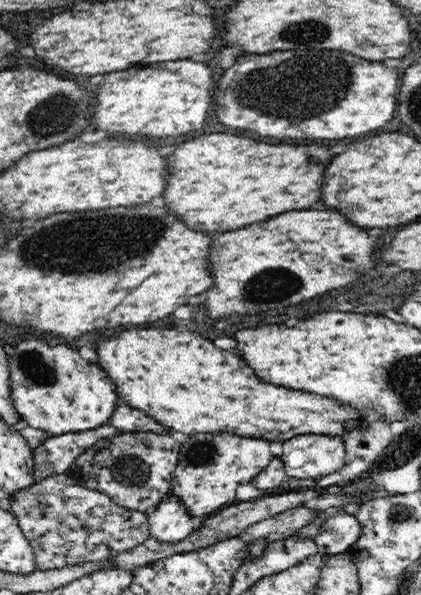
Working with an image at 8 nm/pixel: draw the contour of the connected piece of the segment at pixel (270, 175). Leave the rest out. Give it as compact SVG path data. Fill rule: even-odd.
M229 134L197 136L167 154L163 202L193 232L235 230L275 214L313 206L329 160L323 146L271 146Z

